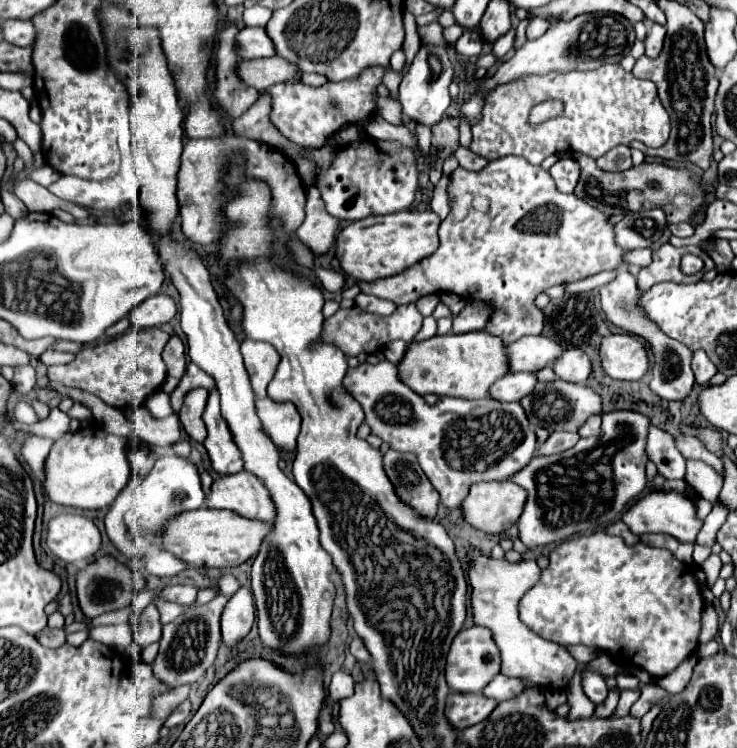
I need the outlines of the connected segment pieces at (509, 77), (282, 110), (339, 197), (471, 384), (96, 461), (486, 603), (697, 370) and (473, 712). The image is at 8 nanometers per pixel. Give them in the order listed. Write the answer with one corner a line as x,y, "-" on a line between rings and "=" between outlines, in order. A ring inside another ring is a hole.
584,13
580,17
574,17
572,21
560,21
556,27
550,25
544,35
540,35
534,41
526,41
512,59
502,63
498,71
488,79
482,81
478,91
462,105
466,117
470,119
470,125
474,125
480,117
480,111
484,107
484,97
500,83
510,83
522,75
536,73
544,75
548,71
586,71
596,69
604,63
620,63
632,49
636,41
636,33
632,23
626,17
620,17
618,13
=
372,67
354,77
352,81
324,83
322,87
308,87
302,83
280,83
272,89
264,89
272,99
270,121
276,129
302,147
324,147
330,137
334,137
342,127
364,121
372,117
376,103
376,87
382,83
382,77
388,69
=
358,139
356,143
348,145
338,153
334,163
330,165
328,171
320,175
318,181
318,191
322,199
326,201
326,211
338,219
346,221
358,221
368,215
390,215
390,213
400,213
412,207
418,191
418,171
416,171
416,157
410,149
398,145
398,143
388,143
388,141
376,141
376,139
=
472,331
472,333
462,333
462,335
436,335
432,339
420,341
420,343
410,343
402,361
398,363
398,377
406,385
410,385
416,393
420,395
440,395
440,397
460,397
460,399
486,399
488,389
492,383
508,373
508,357
506,357
506,347
500,341
500,337
494,337
486,331
=
88,427
60,437
50,449
44,463
44,491
52,503
76,509
104,509
110,507
118,493
130,481
130,465
124,459
124,445
118,437
104,429
=
470,547
468,551
470,567
468,567
468,583
472,587
470,607
474,625
488,627
494,635
494,641
502,655
502,673
508,677
522,679
526,687
550,687
550,689
564,689
568,687
574,671
576,659
568,653
566,647
542,639
538,633
528,629
518,617
518,603
524,593
536,585
540,579
540,567
536,559
524,559
520,563
510,563
506,559
498,561
490,555
484,555
478,547
=
694,351
694,355
692,355
692,371
694,371
694,377
696,377
698,385
708,385
710,377
718,369
712,365
712,361
708,359
708,355
704,351
=
450,693
446,699
446,709
444,715
448,719
448,723
456,729
462,731
470,725
476,725
480,721
484,721
496,707
494,699
474,693

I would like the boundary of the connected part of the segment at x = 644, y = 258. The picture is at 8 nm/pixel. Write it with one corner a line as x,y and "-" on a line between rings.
636,249
627,252
624,255
624,261
626,265
642,265
642,267
648,267
650,261
652,261
652,251
650,249

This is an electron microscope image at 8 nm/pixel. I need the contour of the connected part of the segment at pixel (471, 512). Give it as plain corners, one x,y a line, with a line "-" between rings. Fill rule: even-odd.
488,481
472,485
460,509
464,521
474,529
480,529
484,533
502,533
518,521
524,509
524,501
526,501
526,491
520,485
514,485
512,481

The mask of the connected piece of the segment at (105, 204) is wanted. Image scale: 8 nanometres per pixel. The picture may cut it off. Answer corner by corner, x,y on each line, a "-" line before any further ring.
134,173
108,177
104,181
62,175
48,189
60,199
102,211
118,211
138,199
138,183

